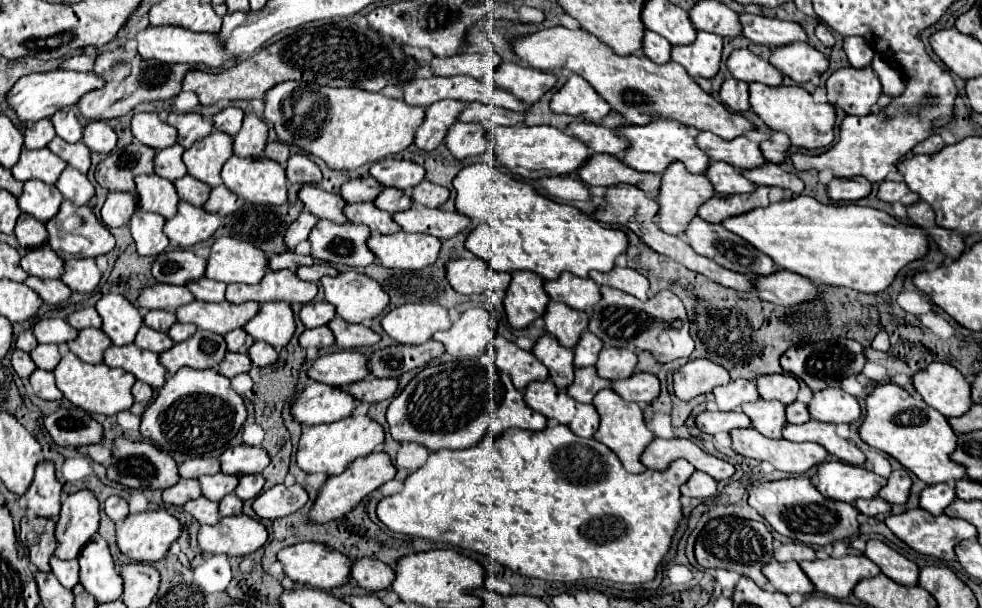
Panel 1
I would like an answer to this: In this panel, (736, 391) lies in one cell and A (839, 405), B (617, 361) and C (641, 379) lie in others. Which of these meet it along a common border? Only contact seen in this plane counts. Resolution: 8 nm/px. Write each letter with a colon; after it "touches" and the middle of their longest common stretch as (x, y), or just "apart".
A: apart
B: apart
C: apart

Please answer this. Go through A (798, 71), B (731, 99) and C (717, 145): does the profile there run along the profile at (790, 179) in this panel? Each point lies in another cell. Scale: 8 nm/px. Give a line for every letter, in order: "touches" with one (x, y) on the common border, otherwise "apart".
A: apart
B: apart
C: touches (752, 167)

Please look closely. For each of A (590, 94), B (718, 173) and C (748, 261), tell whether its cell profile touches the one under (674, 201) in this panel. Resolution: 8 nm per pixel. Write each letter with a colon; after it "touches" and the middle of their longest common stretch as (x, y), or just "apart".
A: apart
B: touches (710, 182)
C: touches (687, 223)

